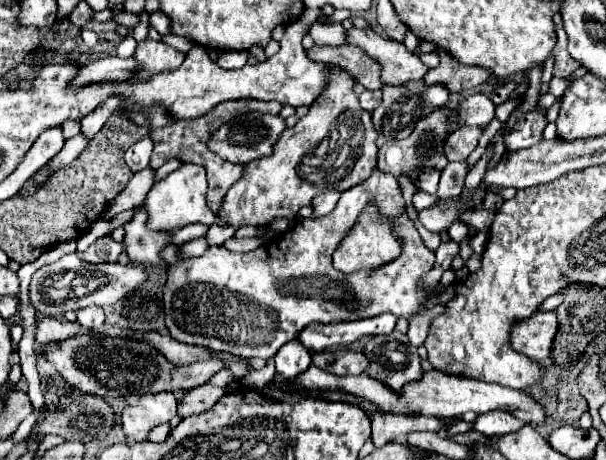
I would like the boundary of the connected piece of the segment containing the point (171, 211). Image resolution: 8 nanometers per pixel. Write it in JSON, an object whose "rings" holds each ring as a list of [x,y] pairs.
{"rings":[[[182,164],[164,180],[156,182],[146,196],[144,208],[148,212],[148,228],[156,232],[172,232],[194,222],[206,226],[212,226],[216,222],[216,216],[212,216],[206,206],[206,172],[202,166],[196,164]]]}

